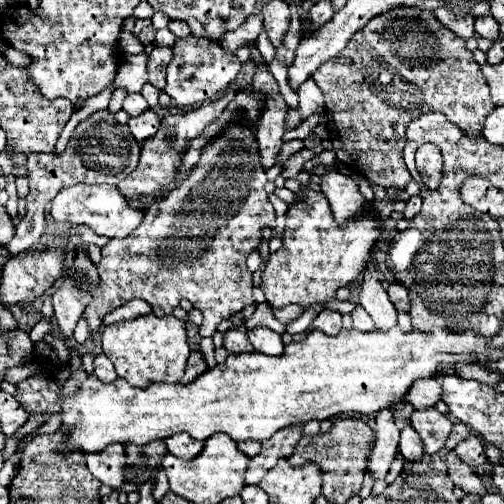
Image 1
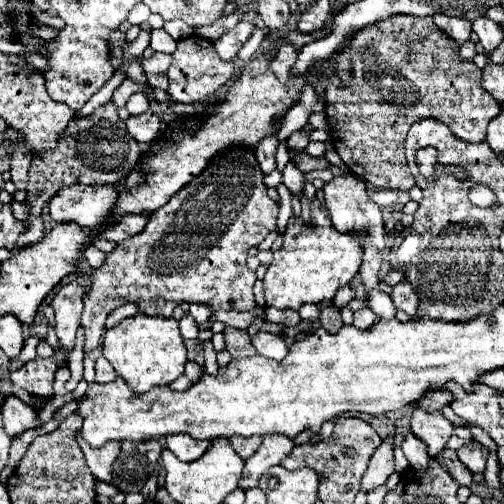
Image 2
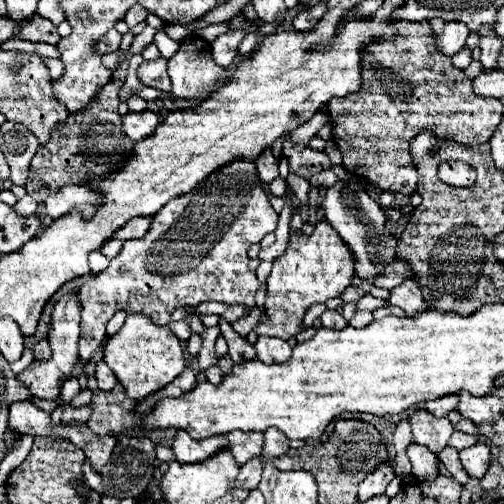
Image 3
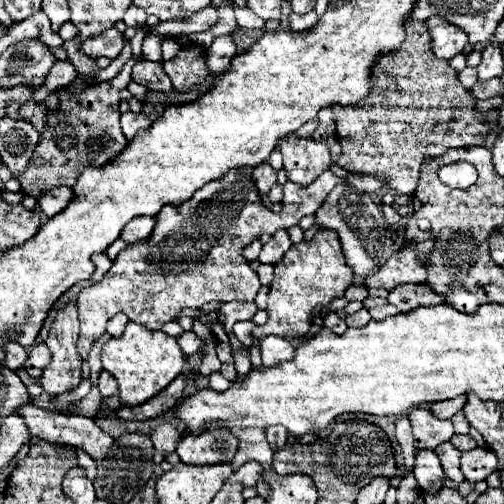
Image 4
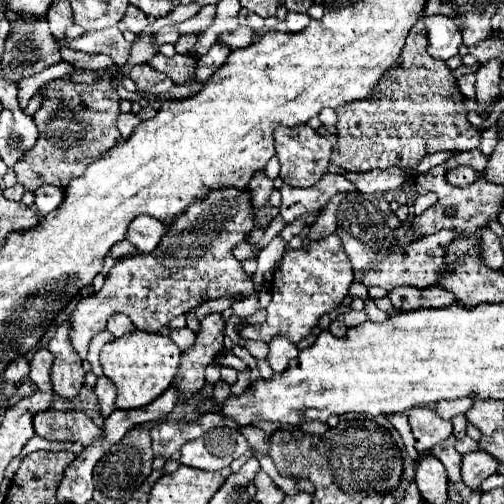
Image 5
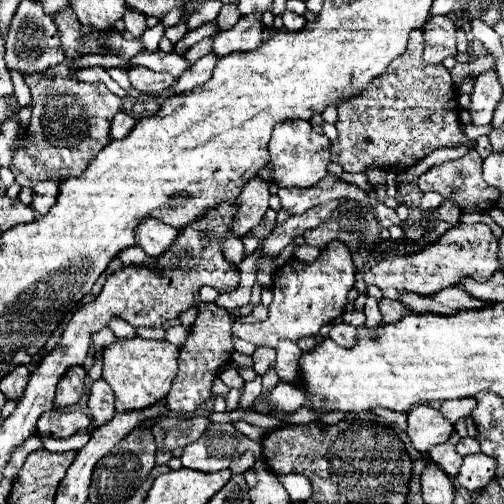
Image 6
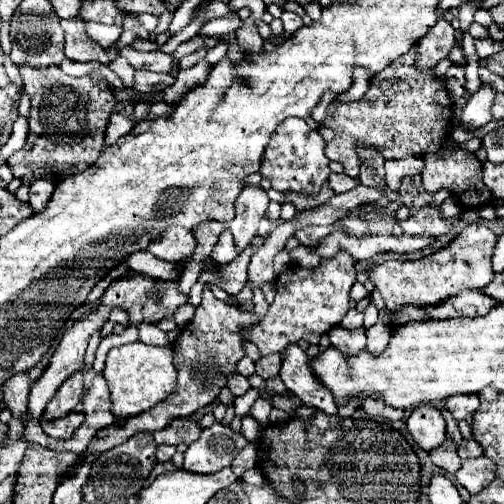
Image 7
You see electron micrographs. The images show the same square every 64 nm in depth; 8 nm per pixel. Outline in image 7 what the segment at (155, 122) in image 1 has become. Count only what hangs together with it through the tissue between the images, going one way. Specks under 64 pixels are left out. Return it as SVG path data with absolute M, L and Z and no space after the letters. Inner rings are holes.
M112 114L110 116L110 122L108 122L108 128L106 128L106 136L104 136L104 144L106 146L112 146L116 144L116 140L120 140L122 136L126 136L130 130L132 130L132 120L128 120L126 116L122 114Z

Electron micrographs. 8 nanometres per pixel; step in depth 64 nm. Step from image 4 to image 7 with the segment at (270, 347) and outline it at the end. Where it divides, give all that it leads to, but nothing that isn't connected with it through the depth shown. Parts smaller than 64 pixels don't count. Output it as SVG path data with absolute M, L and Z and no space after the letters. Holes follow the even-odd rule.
M290 344L286 348L286 356L280 368L280 378L288 386L288 390L296 394L306 406L314 406L330 416L338 412L332 392L328 392L328 388L324 388L320 380L312 376L310 358L296 344Z

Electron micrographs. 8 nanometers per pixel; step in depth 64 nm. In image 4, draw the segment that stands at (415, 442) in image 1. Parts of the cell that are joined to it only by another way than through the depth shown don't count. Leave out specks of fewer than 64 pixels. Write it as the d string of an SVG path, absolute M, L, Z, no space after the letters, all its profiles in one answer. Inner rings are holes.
M432 450L416 452L416 466L412 472L422 492L438 492L444 486L444 470L440 466L438 456Z

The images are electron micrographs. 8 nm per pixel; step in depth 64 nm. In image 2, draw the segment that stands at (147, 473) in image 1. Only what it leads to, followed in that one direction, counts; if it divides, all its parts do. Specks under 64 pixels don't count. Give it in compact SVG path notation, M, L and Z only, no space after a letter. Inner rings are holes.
M126 440L120 446L120 458L112 468L112 486L124 494L140 492L154 472L160 454L162 446L156 440L144 440L144 444Z

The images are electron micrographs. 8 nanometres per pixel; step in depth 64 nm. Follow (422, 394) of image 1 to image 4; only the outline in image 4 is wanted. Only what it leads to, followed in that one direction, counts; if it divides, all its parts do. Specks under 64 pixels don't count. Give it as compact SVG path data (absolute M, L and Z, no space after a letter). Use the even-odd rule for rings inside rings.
M458 396L454 400L444 400L444 402L434 402L430 404L430 410L438 416L438 418L452 418L456 412L460 412L466 404L466 396Z

